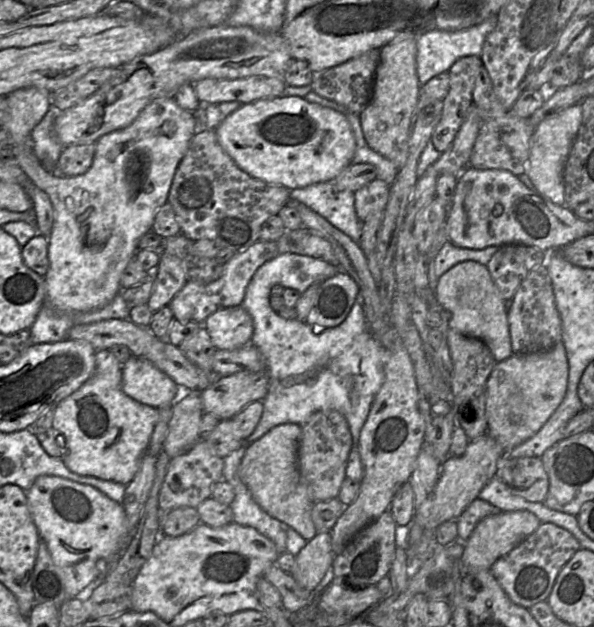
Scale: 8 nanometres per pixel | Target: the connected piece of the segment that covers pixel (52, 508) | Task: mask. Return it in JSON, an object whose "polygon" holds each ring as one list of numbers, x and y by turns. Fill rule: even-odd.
{"polygon":[[50,475,39,476,26,497,41,541,46,543,55,566,64,572,66,598,89,592,100,577,100,563,114,562,129,542,122,505,92,486]]}

